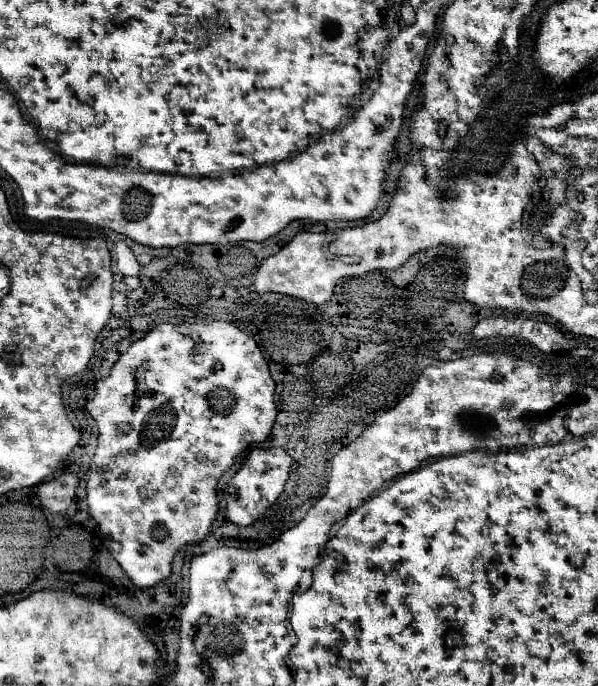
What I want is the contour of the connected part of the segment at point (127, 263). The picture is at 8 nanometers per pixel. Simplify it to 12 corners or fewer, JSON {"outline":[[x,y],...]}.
{"outline":[[125,242],[115,244],[123,276],[139,276],[139,262]]}

